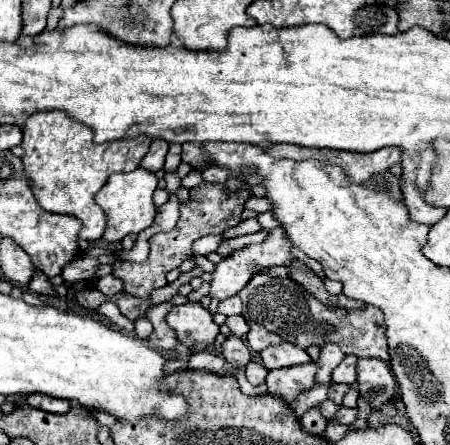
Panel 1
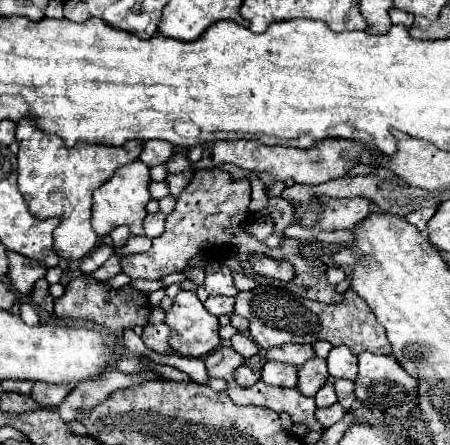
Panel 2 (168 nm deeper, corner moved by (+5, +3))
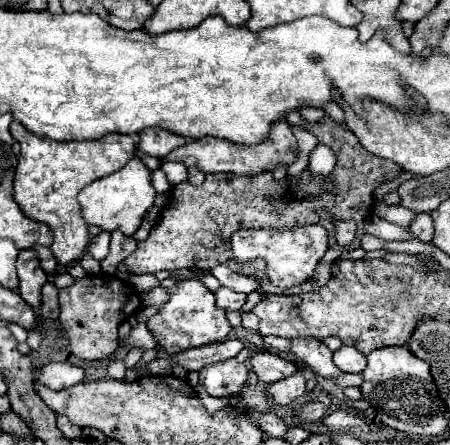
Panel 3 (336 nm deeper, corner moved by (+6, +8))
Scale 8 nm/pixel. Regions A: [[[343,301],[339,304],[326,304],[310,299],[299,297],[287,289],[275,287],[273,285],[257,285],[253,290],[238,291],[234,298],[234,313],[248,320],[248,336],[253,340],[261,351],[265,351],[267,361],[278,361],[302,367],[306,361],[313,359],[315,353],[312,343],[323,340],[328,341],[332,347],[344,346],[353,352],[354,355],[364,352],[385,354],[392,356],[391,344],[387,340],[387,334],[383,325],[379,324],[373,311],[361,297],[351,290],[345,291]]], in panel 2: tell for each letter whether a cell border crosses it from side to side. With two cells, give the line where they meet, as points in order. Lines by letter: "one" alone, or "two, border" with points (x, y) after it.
A: two, border (311, 344), (288, 342), (271, 346), (265, 351)

